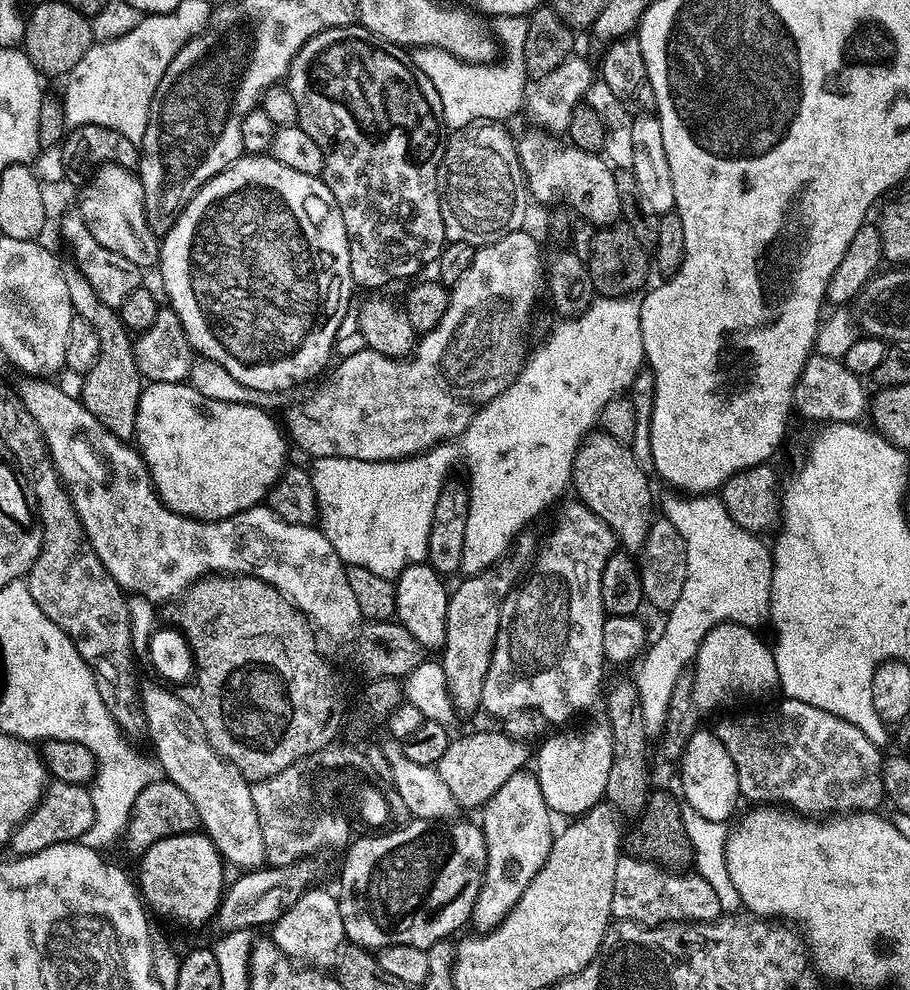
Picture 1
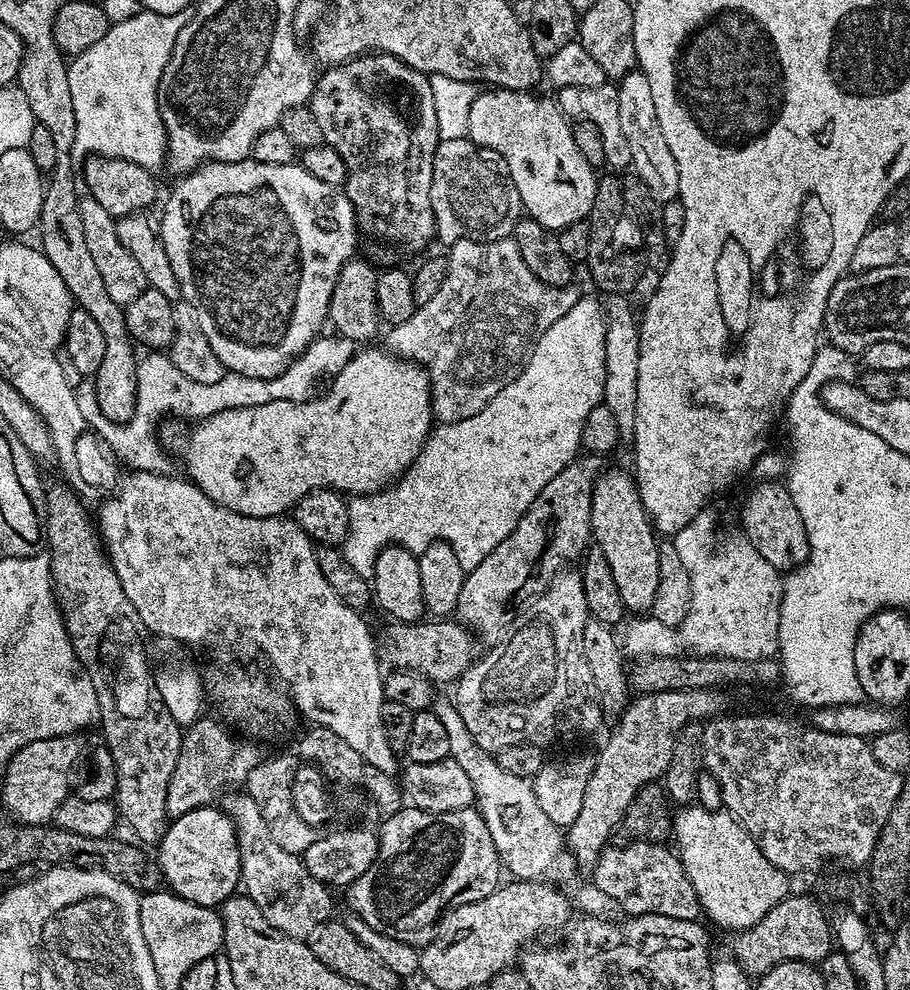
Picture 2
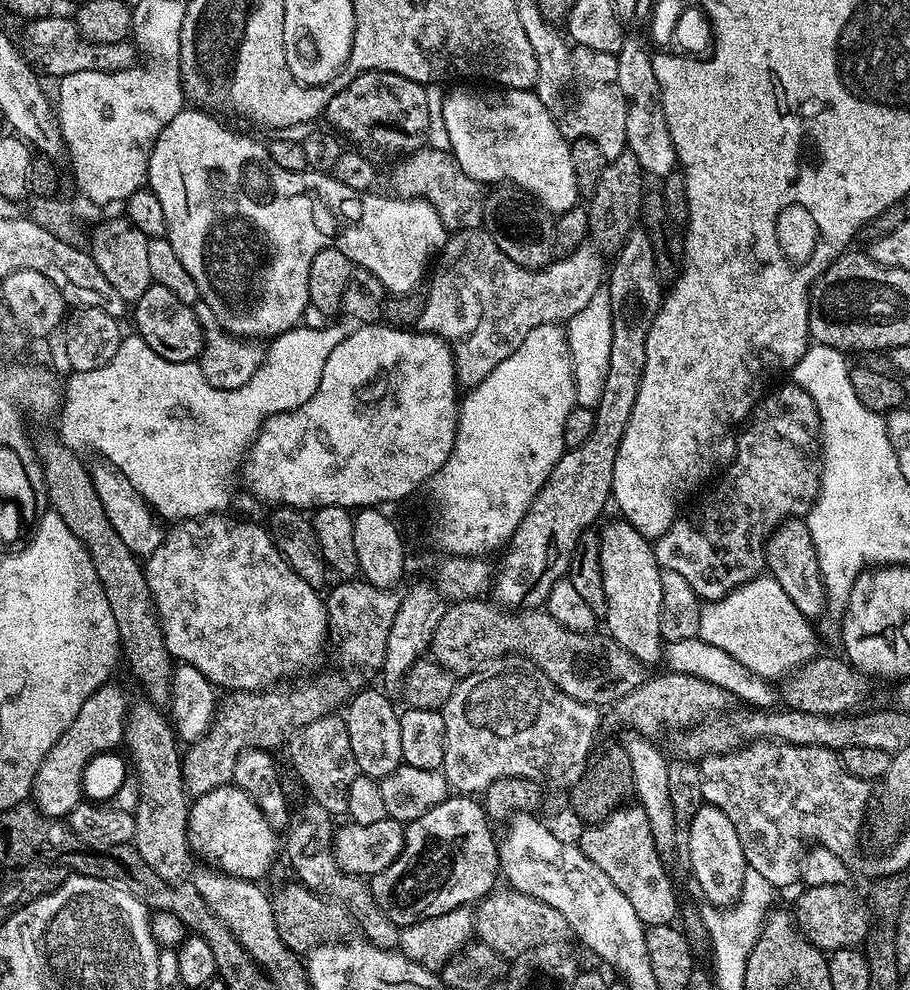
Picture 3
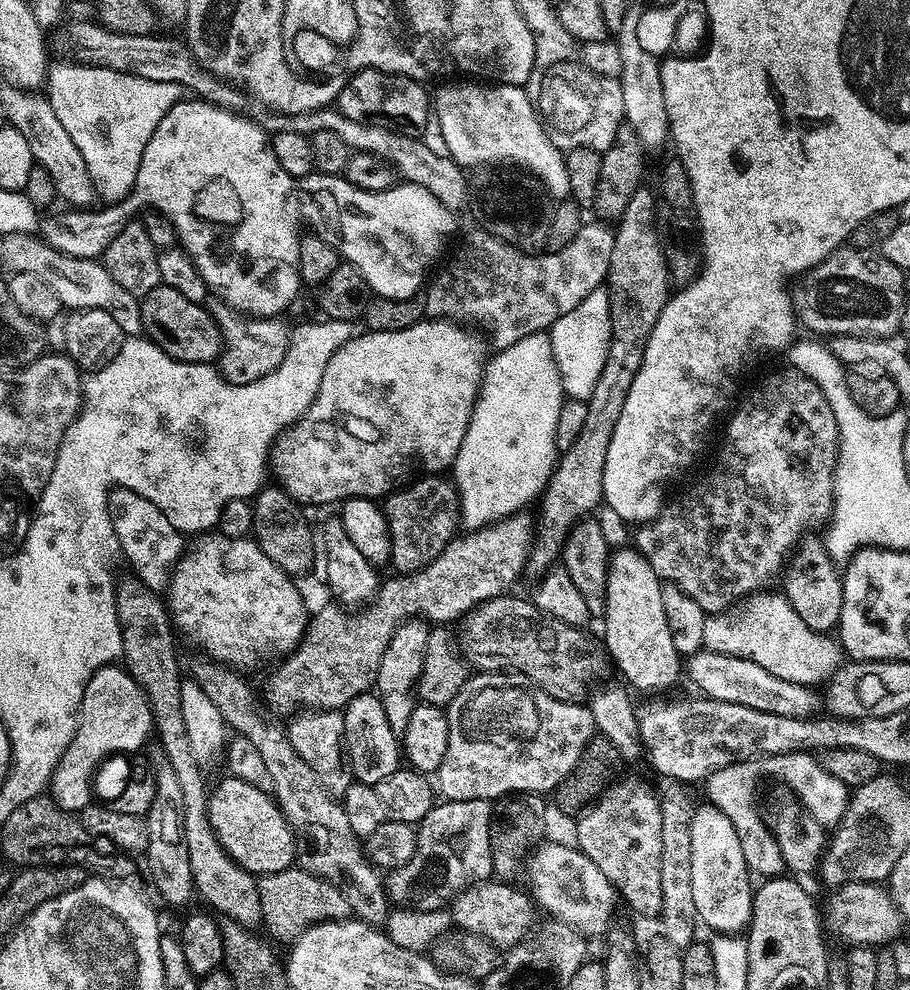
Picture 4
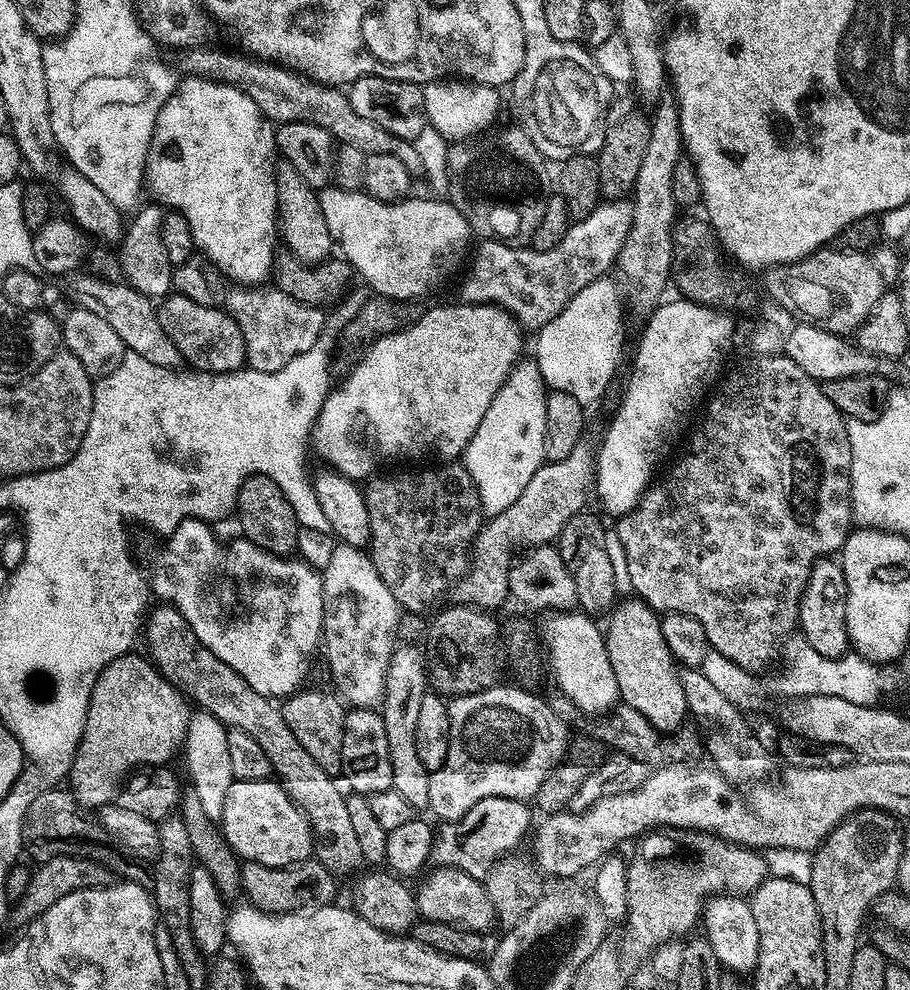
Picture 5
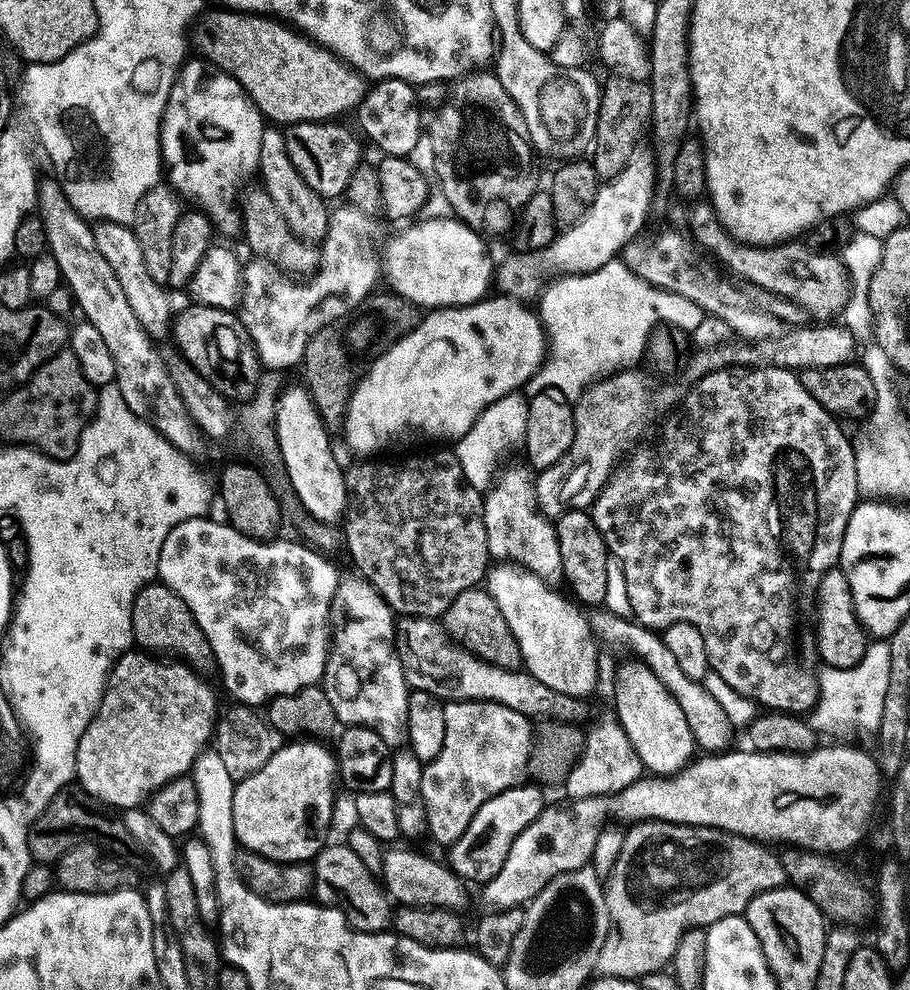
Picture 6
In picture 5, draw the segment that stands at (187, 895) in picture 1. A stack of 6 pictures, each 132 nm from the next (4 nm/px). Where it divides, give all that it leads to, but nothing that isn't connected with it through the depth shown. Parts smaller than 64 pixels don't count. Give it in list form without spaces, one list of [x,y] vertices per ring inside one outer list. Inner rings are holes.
[[[275,779],[259,780],[258,782],[246,782],[245,780],[233,780],[230,790],[226,790],[226,802],[222,806],[222,814],[218,821],[218,828],[226,841],[236,853],[241,861],[262,862],[262,866],[274,866],[275,868],[288,868],[291,864],[301,864],[303,860],[309,859],[313,855],[312,847],[312,827],[308,825],[308,819],[304,816],[304,811],[295,804],[286,794],[286,790]]]

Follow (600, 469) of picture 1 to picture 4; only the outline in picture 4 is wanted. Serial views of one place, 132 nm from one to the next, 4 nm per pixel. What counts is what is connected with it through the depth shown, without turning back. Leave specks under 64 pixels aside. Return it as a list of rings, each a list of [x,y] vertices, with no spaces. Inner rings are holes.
[[[635,550],[613,551],[608,565],[604,644],[616,668],[640,692],[664,692],[682,676],[682,657],[674,650],[670,626],[666,626],[666,609],[662,606],[662,582],[644,556]]]

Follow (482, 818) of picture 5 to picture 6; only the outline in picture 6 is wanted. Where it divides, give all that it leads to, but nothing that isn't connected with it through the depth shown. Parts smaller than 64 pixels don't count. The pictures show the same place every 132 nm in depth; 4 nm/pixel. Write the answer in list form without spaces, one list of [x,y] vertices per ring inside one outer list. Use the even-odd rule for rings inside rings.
[[[521,782],[516,787],[490,798],[470,818],[470,826],[450,846],[450,867],[461,880],[471,882],[476,886],[483,886],[488,880],[494,878],[506,862],[514,840],[546,807],[541,789],[532,782]]]

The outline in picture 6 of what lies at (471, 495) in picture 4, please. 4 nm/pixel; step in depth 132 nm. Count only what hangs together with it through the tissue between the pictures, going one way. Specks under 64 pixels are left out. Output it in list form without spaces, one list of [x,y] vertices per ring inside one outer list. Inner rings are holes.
[[[511,392],[498,402],[494,402],[470,426],[465,436],[455,441],[454,451],[462,466],[462,474],[470,482],[470,486],[484,490],[489,487],[494,476],[492,470],[500,455],[514,444],[519,445],[526,434],[526,414],[528,413],[528,396],[520,392]]]

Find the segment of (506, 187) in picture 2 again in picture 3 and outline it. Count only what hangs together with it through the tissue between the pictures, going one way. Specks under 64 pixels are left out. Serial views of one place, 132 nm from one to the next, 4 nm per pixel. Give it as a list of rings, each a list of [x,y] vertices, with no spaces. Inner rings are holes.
[[[425,146],[401,159],[397,164],[400,165],[396,168],[396,184],[400,187],[399,195],[401,197],[424,200],[430,206],[434,206],[438,218],[442,218],[445,228],[452,232],[461,232],[463,228],[478,228],[483,225],[485,185],[474,178],[470,178],[470,174],[466,174],[466,170],[462,170],[462,166],[458,166],[458,162],[451,151]]]

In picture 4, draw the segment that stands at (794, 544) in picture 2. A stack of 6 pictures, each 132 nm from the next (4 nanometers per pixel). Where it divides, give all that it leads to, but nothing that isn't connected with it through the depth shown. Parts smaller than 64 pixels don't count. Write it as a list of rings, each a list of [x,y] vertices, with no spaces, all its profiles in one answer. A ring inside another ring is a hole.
[[[809,534],[796,545],[783,575],[783,584],[782,594],[788,599],[790,606],[798,610],[802,622],[806,622],[810,630],[828,634],[839,625],[844,582],[841,569],[837,561],[830,558],[823,539]]]

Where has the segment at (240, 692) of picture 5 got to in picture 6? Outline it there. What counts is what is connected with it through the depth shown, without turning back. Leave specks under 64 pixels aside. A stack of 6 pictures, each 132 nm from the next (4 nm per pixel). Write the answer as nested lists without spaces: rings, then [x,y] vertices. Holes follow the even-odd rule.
[[[153,582],[138,590],[132,603],[132,638],[141,649],[152,654],[171,654],[190,668],[216,668],[214,650],[210,650],[206,634],[202,634],[198,622],[194,622],[190,606],[186,606],[186,602],[182,602],[182,598],[178,598],[178,594],[174,594],[174,590],[165,584]]]

